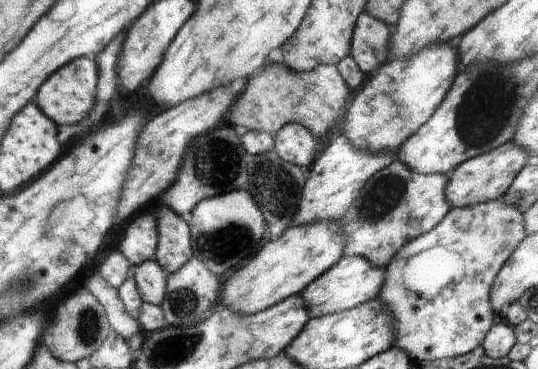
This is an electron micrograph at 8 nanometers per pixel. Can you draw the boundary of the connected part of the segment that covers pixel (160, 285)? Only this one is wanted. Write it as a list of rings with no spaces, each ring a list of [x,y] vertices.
[[[156,259],[136,266],[135,279],[145,303],[162,305],[166,301],[166,297],[169,295],[169,276]]]

